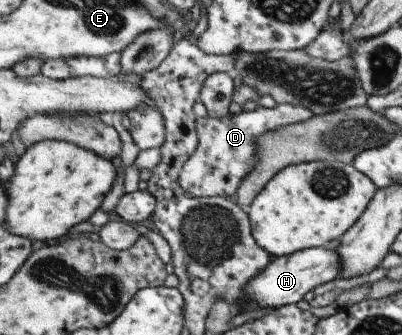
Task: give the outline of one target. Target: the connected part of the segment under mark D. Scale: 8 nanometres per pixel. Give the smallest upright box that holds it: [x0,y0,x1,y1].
[183,104,314,198]

